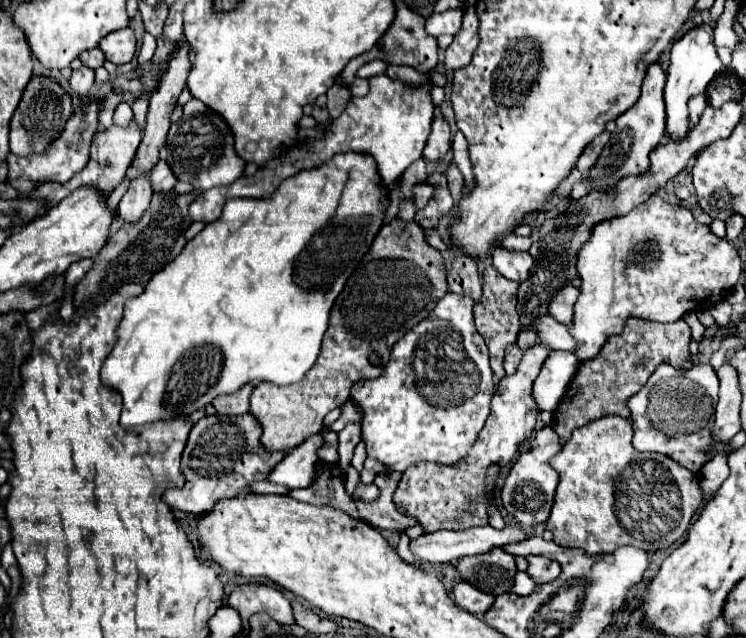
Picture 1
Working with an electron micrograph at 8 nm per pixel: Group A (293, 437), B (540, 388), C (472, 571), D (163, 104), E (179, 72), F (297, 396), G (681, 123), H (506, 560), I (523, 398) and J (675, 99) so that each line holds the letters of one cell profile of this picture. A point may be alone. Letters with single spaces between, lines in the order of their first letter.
A F
B
C H
D E
G J
I

